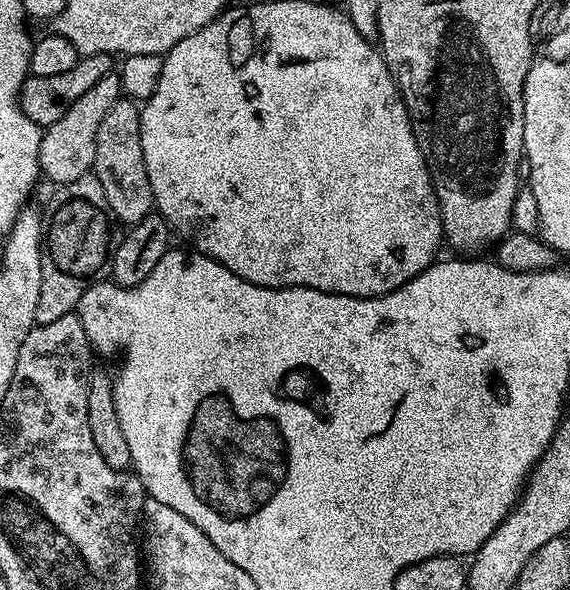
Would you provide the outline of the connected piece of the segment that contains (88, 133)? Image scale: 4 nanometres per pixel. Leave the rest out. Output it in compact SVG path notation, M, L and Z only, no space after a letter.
M112 73L101 77L89 93L81 93L73 105L53 125L49 125L43 131L41 145L39 146L39 170L42 178L48 179L55 185L66 185L77 181L82 175L88 174L95 166L95 154L97 153L97 129L101 129L101 121L105 113L120 98L120 76Z

